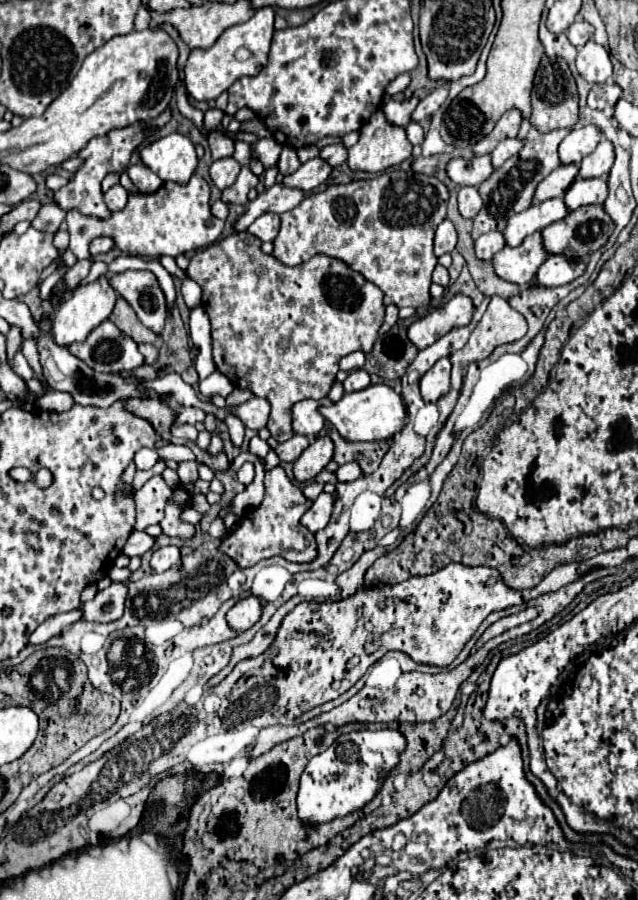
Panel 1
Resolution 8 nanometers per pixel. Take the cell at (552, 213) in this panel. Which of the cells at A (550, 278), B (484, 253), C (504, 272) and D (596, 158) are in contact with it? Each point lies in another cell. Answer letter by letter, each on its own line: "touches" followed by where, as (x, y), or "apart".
A: apart
B: touches (504, 238)
C: touches (523, 240)
D: apart

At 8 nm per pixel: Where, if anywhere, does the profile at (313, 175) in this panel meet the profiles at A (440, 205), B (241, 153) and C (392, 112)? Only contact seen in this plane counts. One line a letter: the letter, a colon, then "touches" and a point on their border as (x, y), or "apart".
A: touches (313, 190)
B: apart
C: apart

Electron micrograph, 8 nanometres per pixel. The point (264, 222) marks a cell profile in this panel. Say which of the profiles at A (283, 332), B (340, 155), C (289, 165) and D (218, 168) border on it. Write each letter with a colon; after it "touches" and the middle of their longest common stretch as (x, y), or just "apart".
A: touches (254, 235)
B: apart
C: apart
D: apart

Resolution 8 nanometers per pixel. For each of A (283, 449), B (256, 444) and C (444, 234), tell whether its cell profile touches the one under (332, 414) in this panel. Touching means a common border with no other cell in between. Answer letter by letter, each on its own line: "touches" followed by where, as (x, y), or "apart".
A: apart
B: apart
C: apart

